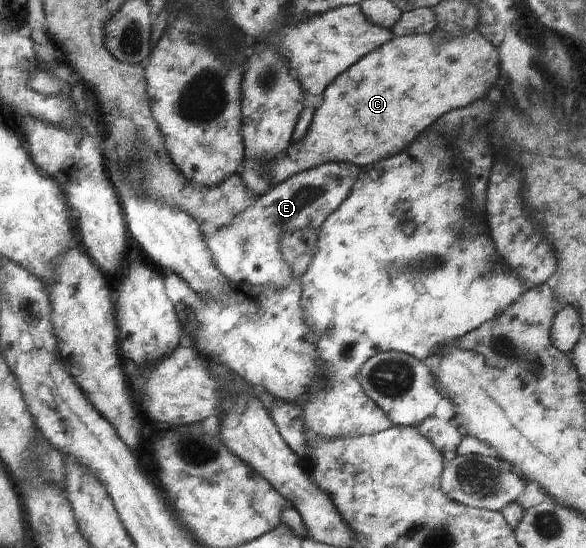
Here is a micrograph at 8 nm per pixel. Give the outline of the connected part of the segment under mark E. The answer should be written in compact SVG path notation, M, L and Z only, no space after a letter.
M328 162L276 184L270 191L256 197L256 201L237 215L228 227L215 231L203 229L203 240L211 253L213 264L231 282L286 287L292 277L277 248L279 237L285 231L290 233L307 227L318 229L326 217L348 197L353 181L345 163Z

